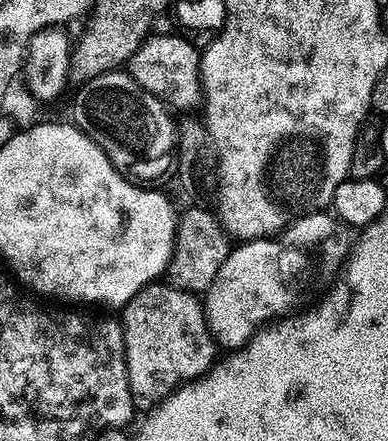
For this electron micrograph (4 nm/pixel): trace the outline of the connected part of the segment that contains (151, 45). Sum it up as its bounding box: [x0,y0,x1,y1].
[131,33,203,110]

